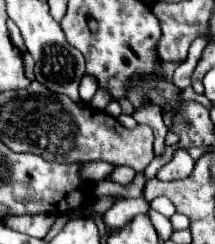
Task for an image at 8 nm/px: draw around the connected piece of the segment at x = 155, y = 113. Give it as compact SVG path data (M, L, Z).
M146 102L140 108L136 108L132 116L134 116L134 120L138 124L148 124L154 130L154 136L156 136L154 150L156 150L156 154L162 154L164 136L168 134L168 128L166 128L166 124L162 120L162 110L156 110L156 106L152 106L152 102Z

